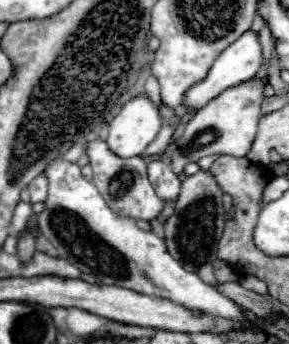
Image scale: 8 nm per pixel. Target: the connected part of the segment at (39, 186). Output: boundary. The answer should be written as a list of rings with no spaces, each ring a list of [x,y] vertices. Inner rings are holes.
[[[41,174],[29,184],[29,194],[31,194],[31,204],[43,202],[47,198],[47,178]]]

